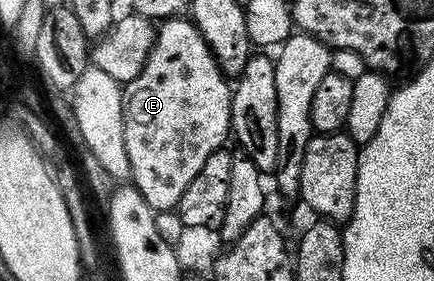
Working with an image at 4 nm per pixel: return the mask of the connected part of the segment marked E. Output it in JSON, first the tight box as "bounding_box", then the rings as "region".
{"bounding_box":[122,20,231,211],"region":[[[163,20],[157,26],[144,71],[136,75],[136,79],[125,82],[122,91],[122,122],[124,147],[128,151],[129,180],[155,211],[177,210],[180,195],[184,195],[188,183],[192,183],[200,167],[204,167],[208,155],[223,148],[227,144],[226,137],[228,141],[231,136],[231,82],[216,63],[193,20],[182,20]]]}

